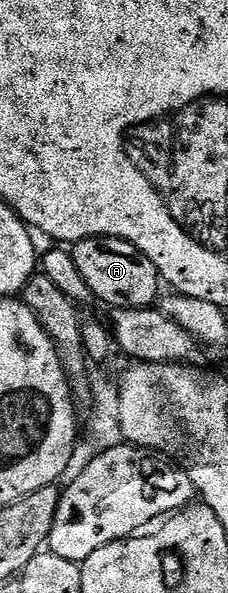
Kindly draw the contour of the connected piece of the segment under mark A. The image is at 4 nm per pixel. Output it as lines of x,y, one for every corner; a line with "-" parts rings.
85,238
73,243
76,269
88,284
91,295
114,310
153,307
159,301
160,279
156,264
123,238

